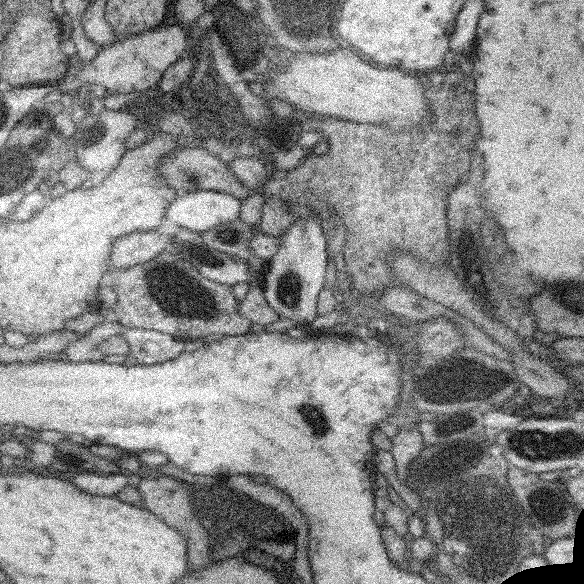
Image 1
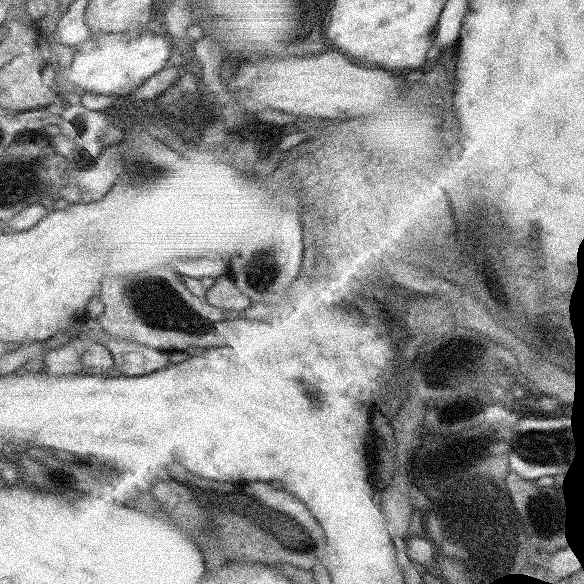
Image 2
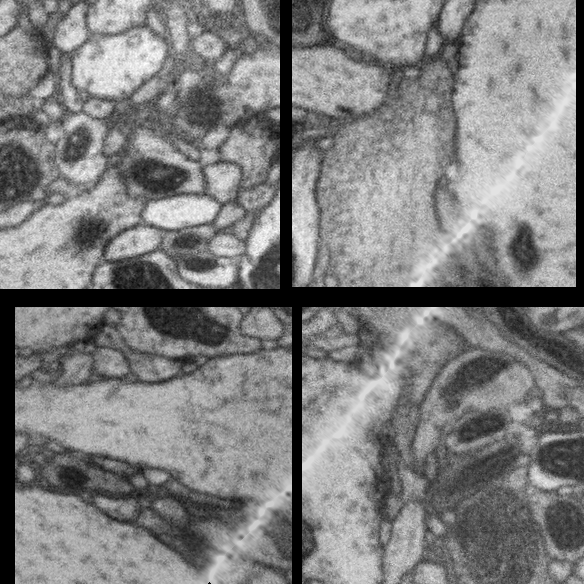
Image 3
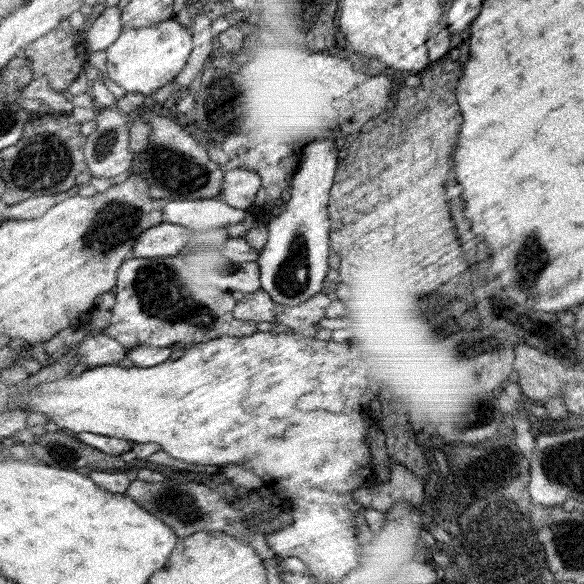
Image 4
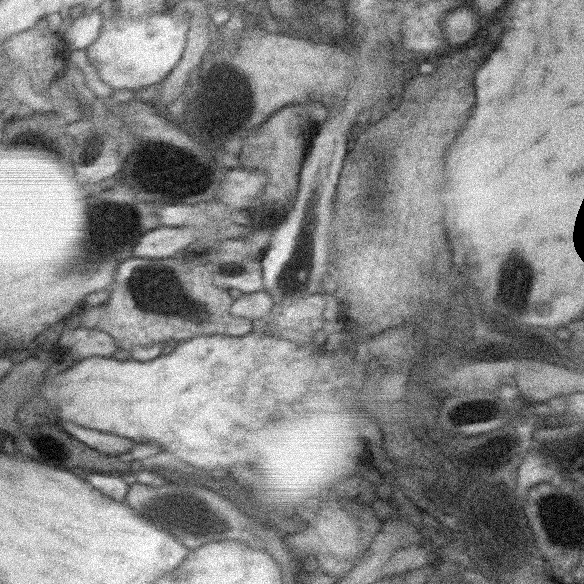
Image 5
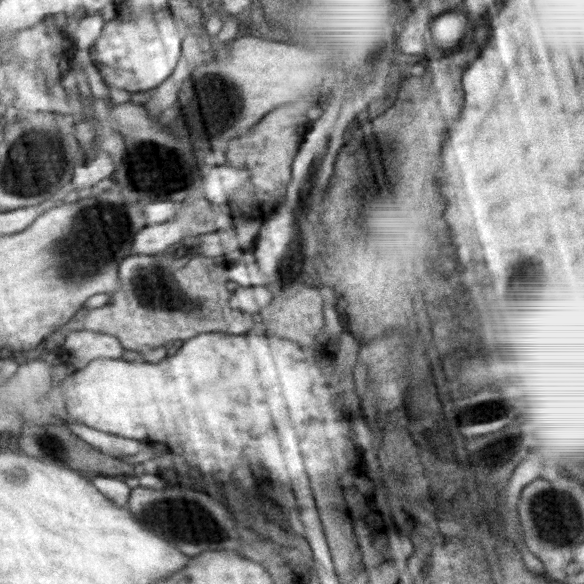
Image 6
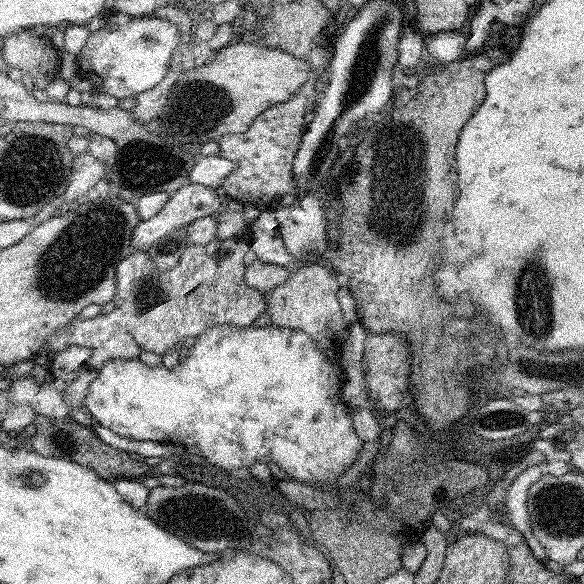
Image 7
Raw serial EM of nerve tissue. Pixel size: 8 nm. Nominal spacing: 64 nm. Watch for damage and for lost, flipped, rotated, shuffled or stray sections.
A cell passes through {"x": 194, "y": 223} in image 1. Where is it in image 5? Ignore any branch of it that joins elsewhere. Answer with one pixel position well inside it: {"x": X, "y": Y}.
{"x": 172, "y": 215}

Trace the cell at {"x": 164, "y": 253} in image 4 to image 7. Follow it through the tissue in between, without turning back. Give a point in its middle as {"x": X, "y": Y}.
{"x": 187, "y": 203}

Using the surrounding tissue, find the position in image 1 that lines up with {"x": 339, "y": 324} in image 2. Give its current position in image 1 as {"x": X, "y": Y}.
{"x": 344, "y": 355}

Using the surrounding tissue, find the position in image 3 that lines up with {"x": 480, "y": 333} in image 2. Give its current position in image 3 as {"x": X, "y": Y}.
{"x": 495, "y": 354}

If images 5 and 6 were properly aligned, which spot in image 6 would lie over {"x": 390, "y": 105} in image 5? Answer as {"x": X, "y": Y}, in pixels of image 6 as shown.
{"x": 387, "y": 104}

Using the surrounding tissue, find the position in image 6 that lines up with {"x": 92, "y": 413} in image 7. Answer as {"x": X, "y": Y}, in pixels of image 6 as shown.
{"x": 77, "y": 413}

